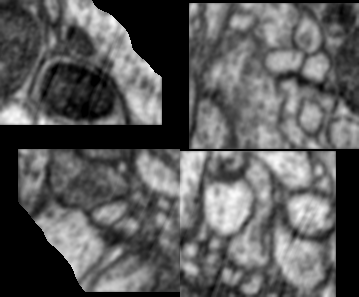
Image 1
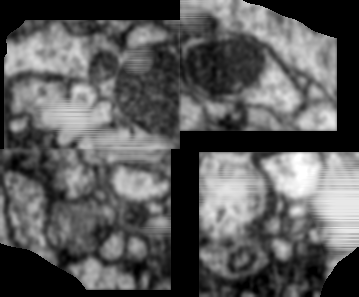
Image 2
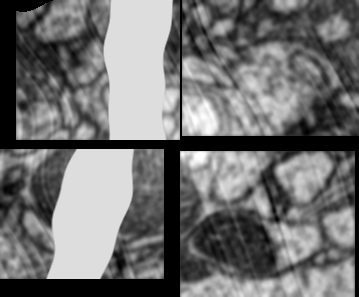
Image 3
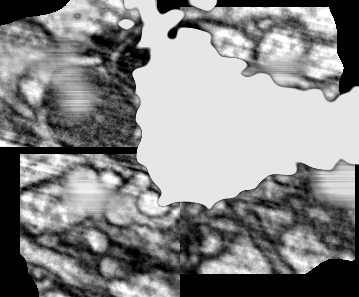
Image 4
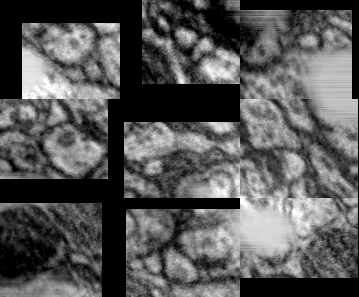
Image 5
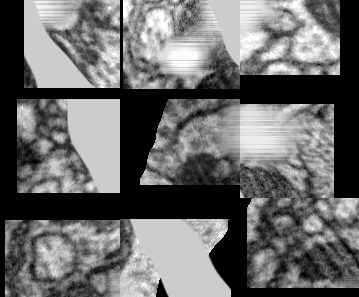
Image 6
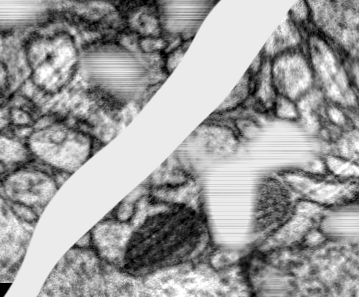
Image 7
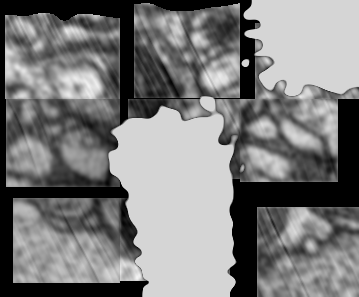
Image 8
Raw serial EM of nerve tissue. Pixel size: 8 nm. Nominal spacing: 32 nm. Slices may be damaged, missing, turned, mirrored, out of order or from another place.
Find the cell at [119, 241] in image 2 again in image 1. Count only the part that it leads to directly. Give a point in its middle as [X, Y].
[106, 214]

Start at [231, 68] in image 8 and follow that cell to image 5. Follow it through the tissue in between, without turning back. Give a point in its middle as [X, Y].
[226, 64]

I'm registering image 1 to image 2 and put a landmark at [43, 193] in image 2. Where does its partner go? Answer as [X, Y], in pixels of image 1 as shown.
[231, 139]

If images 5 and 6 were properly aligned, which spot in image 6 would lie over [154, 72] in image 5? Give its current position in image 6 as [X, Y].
[334, 263]

